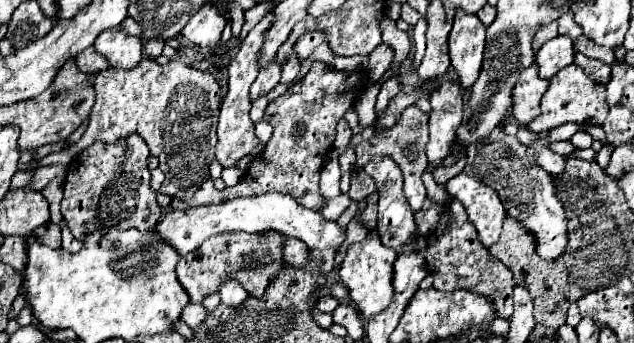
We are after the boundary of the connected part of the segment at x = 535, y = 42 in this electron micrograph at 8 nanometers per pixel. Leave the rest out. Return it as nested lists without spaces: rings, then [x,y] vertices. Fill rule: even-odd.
[[[556,21],[550,23],[550,25],[546,25],[546,27],[542,27],[542,29],[534,35],[534,39],[532,39],[532,49],[534,49],[534,53],[538,53],[538,49],[540,49],[546,41],[554,39],[556,35],[558,35],[558,23],[556,23]]]

